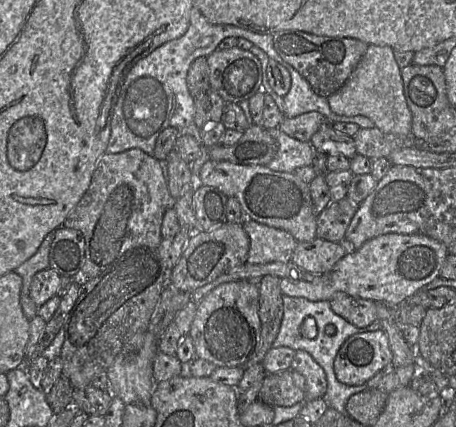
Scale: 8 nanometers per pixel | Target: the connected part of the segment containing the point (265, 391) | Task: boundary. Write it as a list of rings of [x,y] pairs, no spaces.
[[[290,369],[267,374],[263,380],[258,399],[272,407],[288,407],[305,402],[305,391],[296,386]]]

